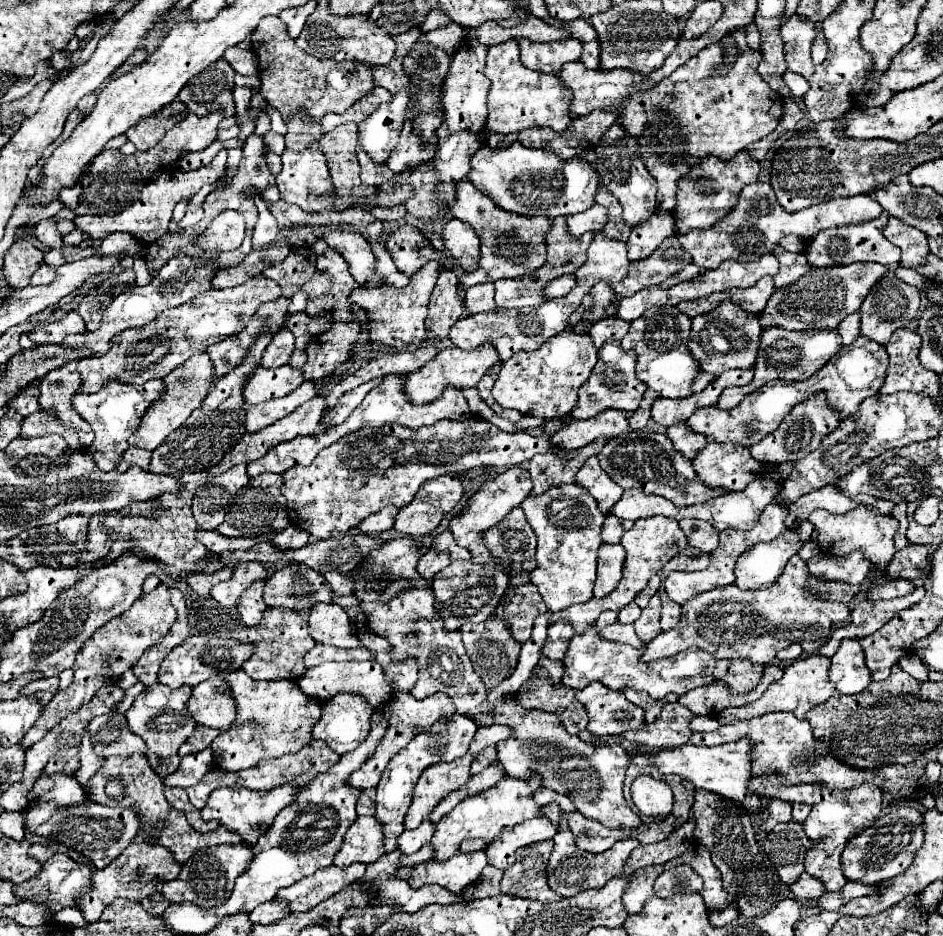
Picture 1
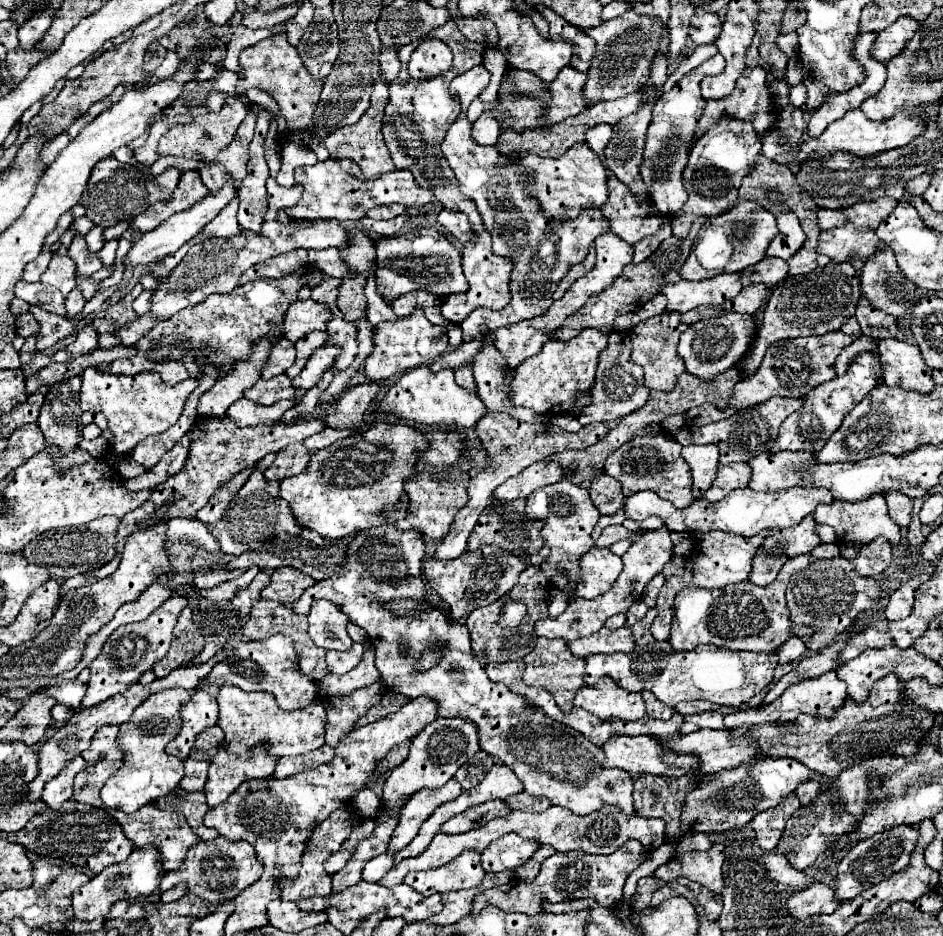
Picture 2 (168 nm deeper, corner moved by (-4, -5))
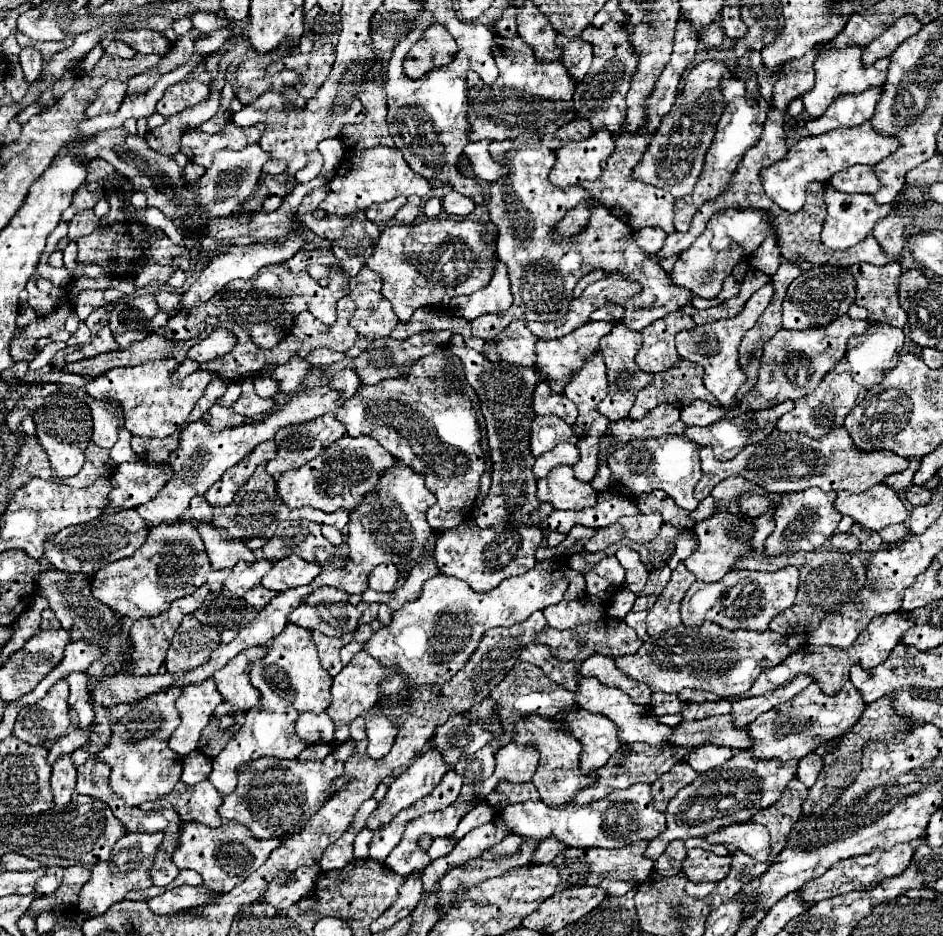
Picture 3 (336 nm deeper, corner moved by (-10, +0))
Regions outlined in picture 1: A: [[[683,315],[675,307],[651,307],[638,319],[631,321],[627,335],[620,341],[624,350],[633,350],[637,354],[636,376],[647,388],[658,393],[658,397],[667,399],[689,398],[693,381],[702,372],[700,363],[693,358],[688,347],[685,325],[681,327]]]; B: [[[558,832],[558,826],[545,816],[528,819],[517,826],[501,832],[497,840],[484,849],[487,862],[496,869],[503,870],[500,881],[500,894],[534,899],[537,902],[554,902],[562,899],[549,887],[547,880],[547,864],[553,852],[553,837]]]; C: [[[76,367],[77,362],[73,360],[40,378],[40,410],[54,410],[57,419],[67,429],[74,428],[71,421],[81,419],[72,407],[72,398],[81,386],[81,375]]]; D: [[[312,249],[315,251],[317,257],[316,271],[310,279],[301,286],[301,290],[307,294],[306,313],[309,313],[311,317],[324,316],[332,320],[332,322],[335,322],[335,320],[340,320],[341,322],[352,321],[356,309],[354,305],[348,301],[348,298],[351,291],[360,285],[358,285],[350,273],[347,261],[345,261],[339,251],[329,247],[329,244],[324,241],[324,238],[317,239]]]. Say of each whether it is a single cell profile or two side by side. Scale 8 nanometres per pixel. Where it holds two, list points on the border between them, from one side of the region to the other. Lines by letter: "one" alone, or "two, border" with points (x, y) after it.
A: one
B: two, border (552, 840), (546, 838), (520, 847), (514, 853), (513, 862), (504, 872)
C: one
D: one

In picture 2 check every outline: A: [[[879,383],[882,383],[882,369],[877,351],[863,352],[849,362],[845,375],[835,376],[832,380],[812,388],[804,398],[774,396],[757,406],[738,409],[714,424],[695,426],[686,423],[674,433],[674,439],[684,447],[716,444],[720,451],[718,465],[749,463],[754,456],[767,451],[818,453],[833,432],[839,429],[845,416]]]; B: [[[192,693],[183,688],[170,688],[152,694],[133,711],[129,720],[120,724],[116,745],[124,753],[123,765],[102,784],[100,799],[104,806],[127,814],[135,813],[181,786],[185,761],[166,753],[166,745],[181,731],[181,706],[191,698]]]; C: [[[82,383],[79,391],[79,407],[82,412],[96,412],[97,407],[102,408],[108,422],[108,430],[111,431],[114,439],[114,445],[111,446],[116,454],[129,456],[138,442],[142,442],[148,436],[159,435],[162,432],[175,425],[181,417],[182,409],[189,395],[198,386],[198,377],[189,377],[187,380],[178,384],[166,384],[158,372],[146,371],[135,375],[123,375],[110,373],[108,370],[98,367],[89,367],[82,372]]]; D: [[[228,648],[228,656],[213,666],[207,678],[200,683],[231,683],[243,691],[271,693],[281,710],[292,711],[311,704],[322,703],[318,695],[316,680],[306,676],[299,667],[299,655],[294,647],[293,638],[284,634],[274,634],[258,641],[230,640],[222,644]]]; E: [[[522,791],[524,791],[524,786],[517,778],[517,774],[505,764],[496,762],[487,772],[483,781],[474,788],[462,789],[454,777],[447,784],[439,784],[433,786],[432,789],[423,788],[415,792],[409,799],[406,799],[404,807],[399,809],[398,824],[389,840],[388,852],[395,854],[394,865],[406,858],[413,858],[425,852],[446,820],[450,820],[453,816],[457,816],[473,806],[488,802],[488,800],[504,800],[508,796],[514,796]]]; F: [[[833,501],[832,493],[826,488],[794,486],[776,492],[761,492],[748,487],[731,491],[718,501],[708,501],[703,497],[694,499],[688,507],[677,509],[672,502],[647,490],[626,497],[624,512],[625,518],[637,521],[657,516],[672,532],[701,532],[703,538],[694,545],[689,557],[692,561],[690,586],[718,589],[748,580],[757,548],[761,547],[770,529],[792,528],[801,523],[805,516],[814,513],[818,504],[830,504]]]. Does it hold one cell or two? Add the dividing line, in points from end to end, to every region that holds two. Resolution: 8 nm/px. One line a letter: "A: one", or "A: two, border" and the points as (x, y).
A: two, border (802, 398), (802, 404), (780, 424), (770, 451)
B: one
C: one
D: one
E: two, border (462, 789), (452, 799), (441, 803), (424, 820), (412, 839), (394, 853)
F: two, border (767, 531), (761, 530), (754, 535), (740, 535), (721, 530), (702, 533)

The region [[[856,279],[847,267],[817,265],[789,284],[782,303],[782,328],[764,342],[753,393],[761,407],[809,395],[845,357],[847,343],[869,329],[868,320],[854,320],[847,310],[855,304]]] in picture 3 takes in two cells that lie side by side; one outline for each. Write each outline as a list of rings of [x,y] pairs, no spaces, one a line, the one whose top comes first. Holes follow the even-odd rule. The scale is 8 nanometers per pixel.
[[[817,265],[802,271],[789,284],[782,303],[782,328],[804,331],[820,329],[834,323],[838,317],[846,315],[855,304],[856,279],[847,267],[838,265]]]
[[[846,314],[820,329],[797,331],[781,328],[764,342],[758,379],[753,389],[759,405],[772,406],[786,400],[794,402],[815,391],[823,377],[844,359],[850,339],[863,335],[870,324],[868,320],[854,320]]]

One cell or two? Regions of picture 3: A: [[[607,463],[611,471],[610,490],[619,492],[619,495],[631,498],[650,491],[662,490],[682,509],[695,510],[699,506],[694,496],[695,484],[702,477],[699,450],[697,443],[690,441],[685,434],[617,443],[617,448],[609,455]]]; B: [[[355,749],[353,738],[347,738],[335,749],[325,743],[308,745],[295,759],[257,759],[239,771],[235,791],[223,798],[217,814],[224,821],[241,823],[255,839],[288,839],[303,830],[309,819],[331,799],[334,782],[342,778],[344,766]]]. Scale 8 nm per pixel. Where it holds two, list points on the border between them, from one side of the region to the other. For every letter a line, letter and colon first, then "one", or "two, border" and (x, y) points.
A: one
B: two, border (332, 749), (320, 760), (300, 761), (296, 759)

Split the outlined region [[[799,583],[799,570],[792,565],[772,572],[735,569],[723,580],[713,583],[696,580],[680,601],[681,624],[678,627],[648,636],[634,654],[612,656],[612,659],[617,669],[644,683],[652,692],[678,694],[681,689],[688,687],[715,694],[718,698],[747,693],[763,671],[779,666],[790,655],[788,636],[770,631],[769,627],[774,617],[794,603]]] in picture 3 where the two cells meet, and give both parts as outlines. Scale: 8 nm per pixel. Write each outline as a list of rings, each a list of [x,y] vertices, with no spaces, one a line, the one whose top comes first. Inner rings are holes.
[[[792,565],[772,572],[735,569],[723,580],[713,583],[696,580],[680,601],[681,624],[701,627],[703,623],[710,622],[728,631],[768,631],[774,617],[794,603],[799,583],[799,570]]]
[[[705,622],[701,627],[679,624],[672,630],[648,636],[636,653],[612,656],[612,659],[617,669],[644,683],[652,692],[678,694],[688,687],[727,698],[747,693],[763,671],[779,666],[789,655],[788,636],[780,632],[728,631]]]

